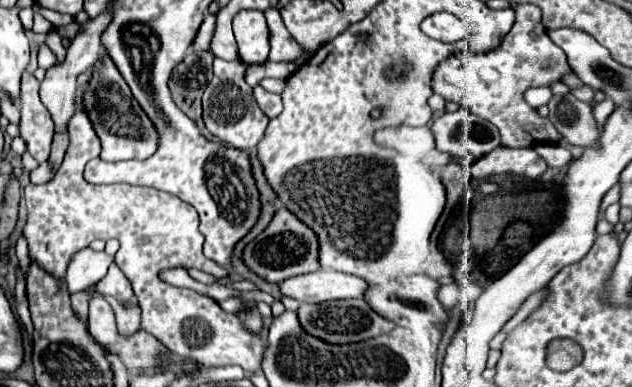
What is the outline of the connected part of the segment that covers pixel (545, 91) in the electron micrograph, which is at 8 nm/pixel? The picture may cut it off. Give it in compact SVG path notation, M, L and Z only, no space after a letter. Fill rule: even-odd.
M532 87L524 93L525 101L534 109L547 105L553 93L549 87Z

